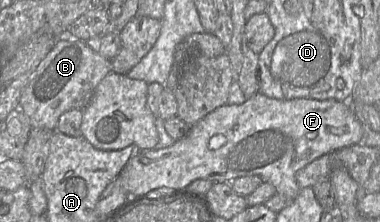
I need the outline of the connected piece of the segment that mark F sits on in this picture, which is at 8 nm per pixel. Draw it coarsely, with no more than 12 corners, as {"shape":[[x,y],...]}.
{"shape":[[258,92],[169,147],[135,148],[134,197],[257,175],[293,201],[300,169],[361,143],[348,102]]}

